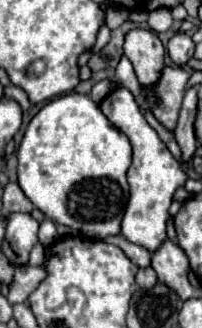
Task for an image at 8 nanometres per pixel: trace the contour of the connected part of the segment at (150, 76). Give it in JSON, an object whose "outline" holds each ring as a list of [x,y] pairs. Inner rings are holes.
{"outline":[[[143,28],[129,30],[123,50],[135,68],[139,84],[149,86],[149,82],[157,82],[157,74],[161,74],[161,66],[165,66],[165,50],[155,32]]]}

